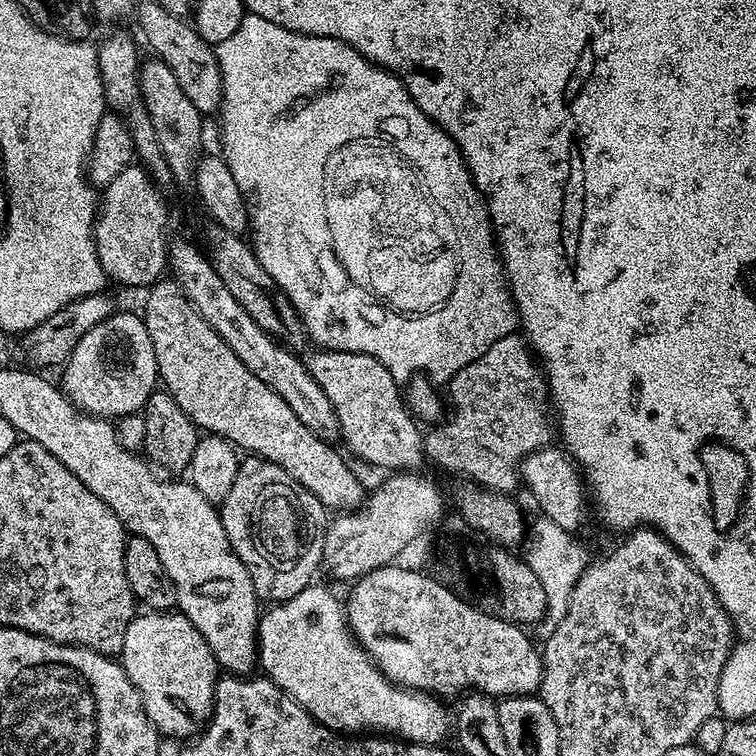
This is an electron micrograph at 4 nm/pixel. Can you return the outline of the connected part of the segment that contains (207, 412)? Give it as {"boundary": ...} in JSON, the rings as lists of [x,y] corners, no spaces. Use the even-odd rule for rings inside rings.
{"boundary":[[[161,278],[147,289],[142,317],[154,344],[159,383],[196,424],[197,429],[226,438],[237,449],[282,466],[325,510],[349,514],[363,505],[366,487],[329,441],[302,426],[298,414],[258,378],[250,374],[242,358],[194,310],[184,291],[171,278]]]}

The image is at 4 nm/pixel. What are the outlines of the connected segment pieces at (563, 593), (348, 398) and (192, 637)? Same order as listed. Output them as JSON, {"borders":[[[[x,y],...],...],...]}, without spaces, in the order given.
{"borders":[[[[543,518],[531,521],[530,531],[526,536],[526,559],[530,570],[538,574],[538,582],[542,582],[542,591],[546,594],[546,614],[538,625],[541,637],[546,638],[566,618],[566,606],[570,606],[570,594],[574,594],[574,586],[578,578],[584,573],[584,569],[590,563],[589,556],[582,545],[576,541],[573,533],[562,530],[558,522],[550,522]]],[[[329,348],[315,350],[309,356],[303,357],[304,365],[310,370],[314,382],[322,386],[326,398],[330,398],[330,406],[334,406],[334,414],[338,414],[340,423],[340,440],[348,443],[348,448],[360,460],[373,464],[376,468],[386,470],[420,470],[426,464],[424,450],[425,433],[420,432],[421,425],[416,416],[409,411],[405,397],[402,395],[401,385],[382,366],[378,358],[370,354],[354,354],[353,352],[335,352]]],[[[178,610],[141,611],[132,619],[130,626],[126,626],[126,642],[122,642],[118,659],[130,682],[138,690],[142,706],[161,737],[192,738],[207,724],[212,716],[212,707],[216,704],[214,690],[218,679],[218,665],[206,638],[202,638],[202,634],[194,630],[194,622],[190,622],[190,618],[186,618]]]]}

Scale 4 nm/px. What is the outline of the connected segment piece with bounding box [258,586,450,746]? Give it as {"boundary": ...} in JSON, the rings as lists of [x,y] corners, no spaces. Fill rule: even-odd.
{"boundary":[[[310,586],[281,604],[273,604],[261,615],[258,629],[258,664],[263,675],[273,680],[298,706],[302,706],[320,724],[337,734],[383,734],[409,744],[445,743],[450,728],[450,712],[437,697],[411,688],[402,688],[387,680],[371,656],[361,648],[348,629],[345,605],[328,588]]]}

